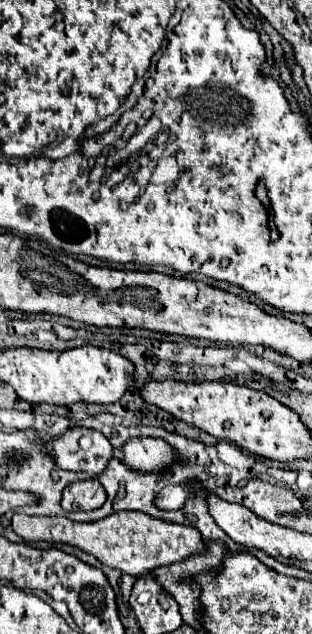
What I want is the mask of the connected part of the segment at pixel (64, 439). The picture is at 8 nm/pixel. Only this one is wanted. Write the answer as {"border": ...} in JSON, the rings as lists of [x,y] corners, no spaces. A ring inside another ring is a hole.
{"border":[[[70,429],[50,443],[58,467],[66,471],[84,471],[94,477],[102,475],[114,457],[112,443],[92,429]]]}

